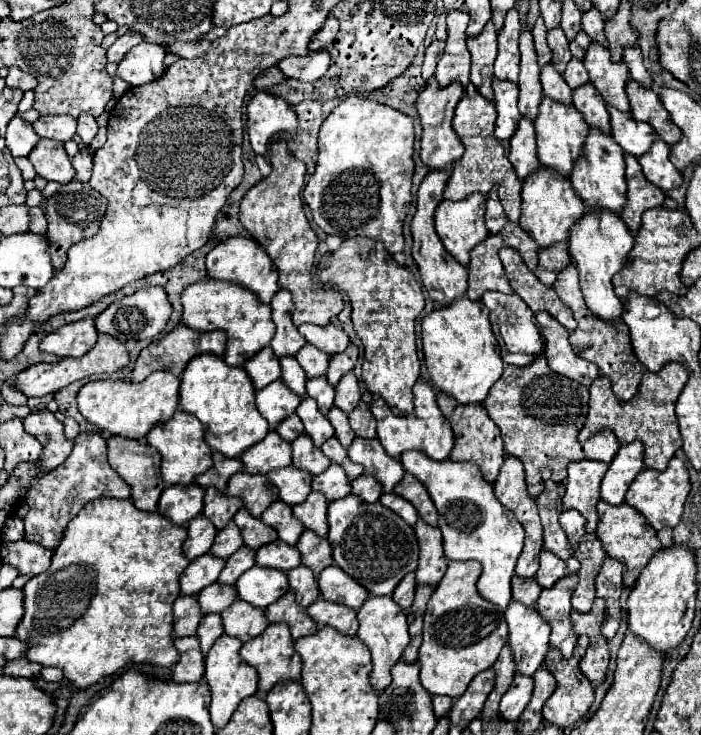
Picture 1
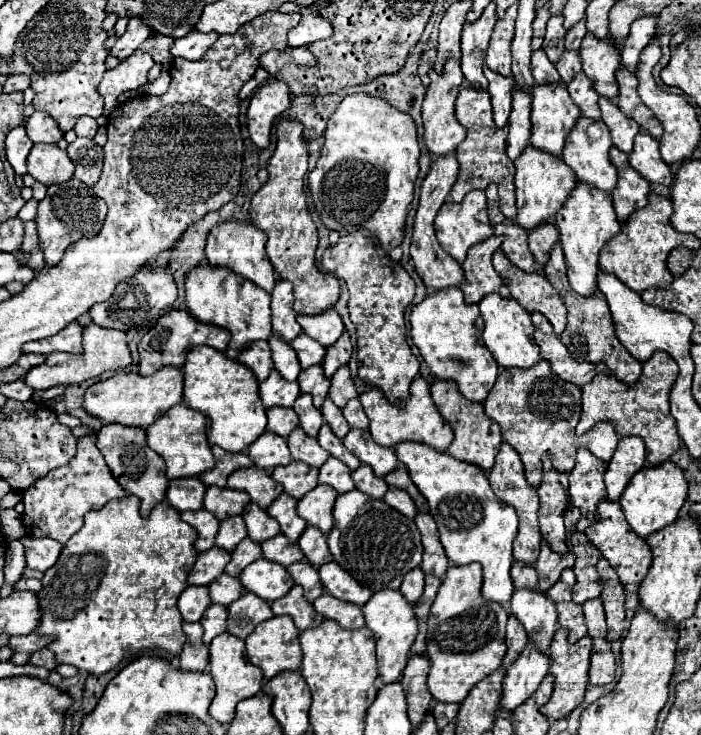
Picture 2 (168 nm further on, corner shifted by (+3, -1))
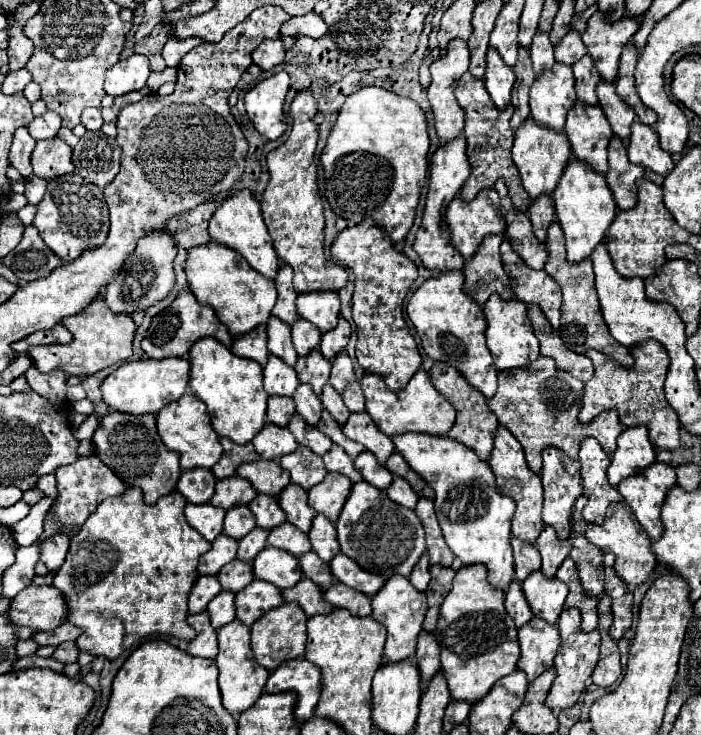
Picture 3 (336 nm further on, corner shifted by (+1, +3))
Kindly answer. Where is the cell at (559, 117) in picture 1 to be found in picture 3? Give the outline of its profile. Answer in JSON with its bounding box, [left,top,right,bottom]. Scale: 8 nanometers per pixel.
[531,64,575,132]

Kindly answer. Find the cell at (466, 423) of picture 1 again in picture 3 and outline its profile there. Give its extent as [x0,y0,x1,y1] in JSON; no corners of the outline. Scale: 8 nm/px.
[429,362,499,460]

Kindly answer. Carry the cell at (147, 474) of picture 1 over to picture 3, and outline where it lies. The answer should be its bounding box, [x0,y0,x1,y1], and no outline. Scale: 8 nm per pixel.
[93,412,181,504]

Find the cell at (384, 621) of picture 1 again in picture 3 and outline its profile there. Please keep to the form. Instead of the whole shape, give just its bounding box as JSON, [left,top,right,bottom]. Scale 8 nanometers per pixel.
[371,578,427,662]

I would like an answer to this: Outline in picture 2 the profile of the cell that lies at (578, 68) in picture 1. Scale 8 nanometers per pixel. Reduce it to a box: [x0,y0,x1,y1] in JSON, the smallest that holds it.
[557,50,581,82]

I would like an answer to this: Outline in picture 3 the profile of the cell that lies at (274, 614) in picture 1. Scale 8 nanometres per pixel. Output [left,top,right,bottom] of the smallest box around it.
[281,578,331,618]

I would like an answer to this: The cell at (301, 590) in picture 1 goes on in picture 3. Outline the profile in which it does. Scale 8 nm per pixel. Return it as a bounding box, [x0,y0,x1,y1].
[299,552,333,592]

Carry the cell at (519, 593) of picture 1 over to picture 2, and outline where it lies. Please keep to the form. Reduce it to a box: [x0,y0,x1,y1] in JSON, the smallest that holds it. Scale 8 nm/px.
[511,562,537,588]

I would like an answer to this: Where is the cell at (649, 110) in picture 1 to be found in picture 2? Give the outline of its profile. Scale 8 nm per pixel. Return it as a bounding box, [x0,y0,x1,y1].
[617,68,663,138]

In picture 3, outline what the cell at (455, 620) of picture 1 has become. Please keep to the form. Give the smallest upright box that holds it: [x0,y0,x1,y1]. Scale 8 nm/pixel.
[433,564,517,702]

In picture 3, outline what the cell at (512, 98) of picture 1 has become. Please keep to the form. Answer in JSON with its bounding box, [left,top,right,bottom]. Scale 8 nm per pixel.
[485,48,515,110]

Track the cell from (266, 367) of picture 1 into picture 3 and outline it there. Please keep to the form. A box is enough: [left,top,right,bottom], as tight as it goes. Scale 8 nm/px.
[233,326,269,366]

